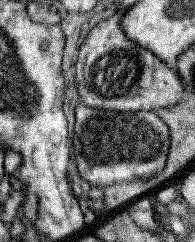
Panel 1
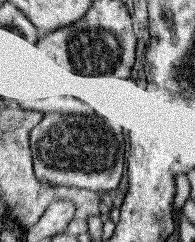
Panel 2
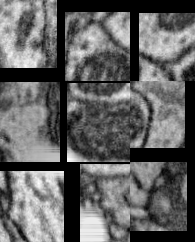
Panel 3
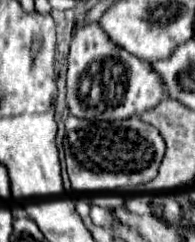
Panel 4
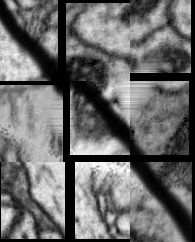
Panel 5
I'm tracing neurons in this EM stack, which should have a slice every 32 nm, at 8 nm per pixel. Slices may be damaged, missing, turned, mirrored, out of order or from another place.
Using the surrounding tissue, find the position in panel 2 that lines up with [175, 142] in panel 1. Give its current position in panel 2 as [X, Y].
[24, 143]

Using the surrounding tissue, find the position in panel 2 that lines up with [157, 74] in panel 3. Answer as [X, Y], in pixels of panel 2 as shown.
[51, 44]

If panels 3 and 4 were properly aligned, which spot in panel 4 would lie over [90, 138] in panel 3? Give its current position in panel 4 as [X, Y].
[91, 152]

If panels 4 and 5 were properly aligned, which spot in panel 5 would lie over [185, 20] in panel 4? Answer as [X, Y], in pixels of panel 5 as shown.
[165, 7]

